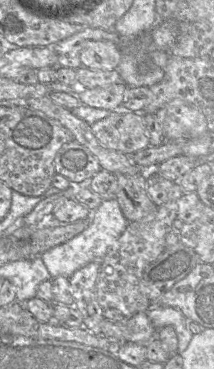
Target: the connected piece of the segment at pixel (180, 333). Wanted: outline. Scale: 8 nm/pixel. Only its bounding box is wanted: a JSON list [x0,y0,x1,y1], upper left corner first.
[146,306,193,353]

